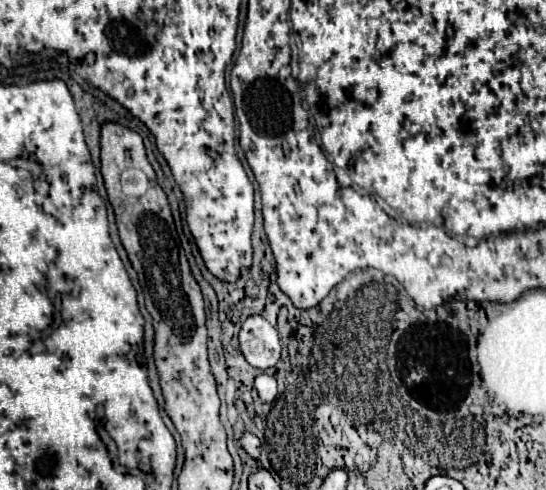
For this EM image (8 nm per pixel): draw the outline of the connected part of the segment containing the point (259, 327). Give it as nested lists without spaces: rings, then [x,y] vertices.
[[[260,315],[249,316],[238,335],[245,360],[259,370],[273,368],[281,358],[281,340],[277,330]]]

